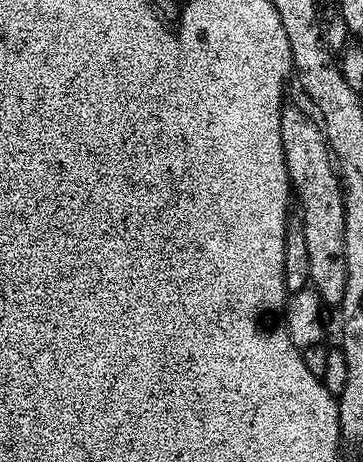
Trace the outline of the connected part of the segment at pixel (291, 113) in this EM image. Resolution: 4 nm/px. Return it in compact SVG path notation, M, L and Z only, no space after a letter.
M284 106L281 117L281 141L291 178L294 200L299 201L298 218L303 224L305 245L309 249L310 286L323 298L324 304L342 304L345 297L345 205L337 168L322 126L310 119L299 107Z

